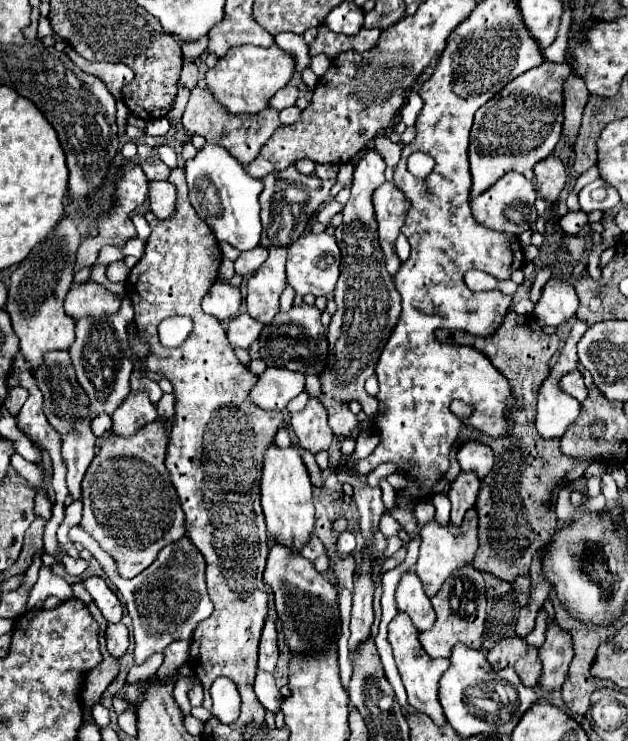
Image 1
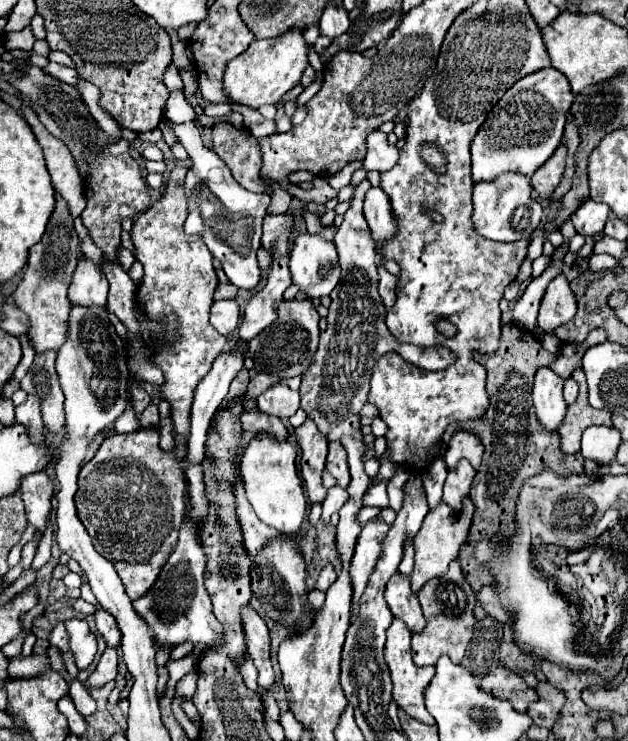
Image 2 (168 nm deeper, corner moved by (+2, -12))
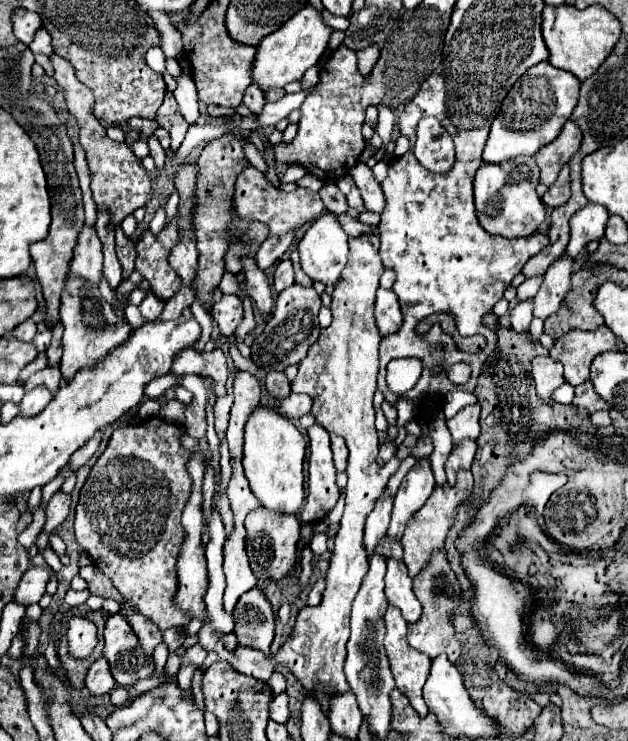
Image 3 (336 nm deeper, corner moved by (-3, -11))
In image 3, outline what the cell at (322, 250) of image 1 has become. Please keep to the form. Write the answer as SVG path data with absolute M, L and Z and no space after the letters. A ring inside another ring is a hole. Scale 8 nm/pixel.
M324 213L322 217L318 217L310 229L304 233L304 237L298 241L298 253L300 253L300 265L302 271L312 279L312 281L320 281L324 285L332 285L338 283L342 269L348 261L348 235L342 231L340 223L336 221L336 217L332 213Z

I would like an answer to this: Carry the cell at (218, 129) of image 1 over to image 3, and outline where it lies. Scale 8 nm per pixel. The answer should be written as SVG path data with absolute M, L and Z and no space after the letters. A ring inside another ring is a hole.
M246 163L246 167L238 173L236 177L236 193L234 193L234 207L238 211L238 215L254 219L254 221L264 221L270 229L270 235L280 235L286 233L294 227L300 227L308 221L318 219L324 213L324 203L320 199L318 193L310 191L310 189L296 189L296 191L280 191L276 187L272 187L264 173L258 171L254 165Z

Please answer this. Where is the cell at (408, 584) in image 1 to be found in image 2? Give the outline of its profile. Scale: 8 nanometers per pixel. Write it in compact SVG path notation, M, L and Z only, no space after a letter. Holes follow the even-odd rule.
M393 574L387 582L385 602L395 618L401 618L411 632L419 632L425 626L425 618L421 612L421 604L417 596L411 592L409 578L403 574Z

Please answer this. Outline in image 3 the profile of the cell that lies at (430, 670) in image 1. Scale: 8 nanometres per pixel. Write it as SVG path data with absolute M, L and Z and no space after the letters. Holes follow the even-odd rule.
M388 607L386 611L386 639L384 639L384 647L386 647L386 653L388 653L388 659L390 659L390 667L392 667L392 673L394 673L394 679L396 679L396 689L402 691L410 705L418 711L418 715L426 717L428 715L428 707L422 699L422 687L428 679L428 673L430 673L430 657L412 649L408 643L406 643L406 619L402 617L402 613L396 609L396 607Z

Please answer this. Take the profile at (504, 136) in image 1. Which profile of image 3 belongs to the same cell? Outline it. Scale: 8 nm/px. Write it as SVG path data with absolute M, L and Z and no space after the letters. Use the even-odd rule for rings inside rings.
M542 61L526 71L506 95L500 113L496 115L482 159L484 163L502 163L506 159L514 159L518 155L536 155L544 145L552 143L564 123L570 119L576 103L578 103L580 81L562 69L552 67L548 61Z

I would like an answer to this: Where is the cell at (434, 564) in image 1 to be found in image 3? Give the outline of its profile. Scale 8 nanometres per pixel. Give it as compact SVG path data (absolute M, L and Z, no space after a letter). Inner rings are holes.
M458 471L456 487L450 487L450 485L436 487L430 499L426 501L426 505L410 519L402 537L402 547L404 547L404 563L412 579L426 567L426 563L430 563L430 555L434 555L434 551L444 549L444 541L446 541L450 525L454 523L454 515L458 513L458 507L470 497L470 493L472 493L472 473Z

